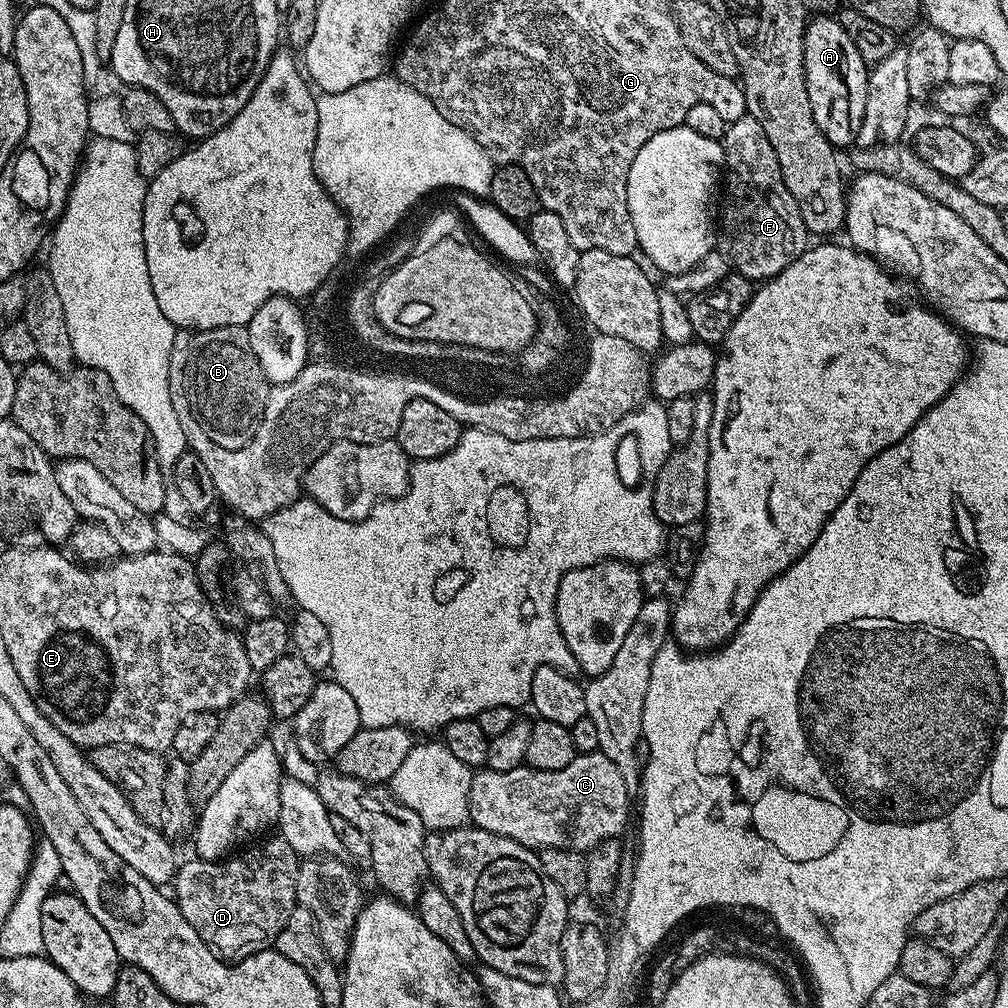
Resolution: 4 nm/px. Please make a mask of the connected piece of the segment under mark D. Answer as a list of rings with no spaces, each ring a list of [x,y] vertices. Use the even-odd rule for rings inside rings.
[[[283,838],[268,840],[261,848],[248,852],[245,856],[233,855],[219,862],[191,858],[176,869],[174,881],[174,899],[180,908],[180,916],[186,918],[194,930],[206,942],[209,948],[225,962],[245,960],[259,952],[267,952],[273,947],[282,934],[282,926],[286,926],[286,918],[296,909],[296,875],[300,869],[300,860],[295,850]]]

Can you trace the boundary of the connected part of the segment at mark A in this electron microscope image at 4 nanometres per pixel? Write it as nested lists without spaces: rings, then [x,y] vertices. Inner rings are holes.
[[[820,14],[816,21],[804,30],[804,73],[806,90],[810,94],[810,110],[818,130],[837,150],[847,149],[856,144],[858,130],[862,130],[862,114],[866,114],[866,86],[869,65],[864,63],[854,38],[846,34],[839,19]],[[848,144],[848,145],[847,145]]]

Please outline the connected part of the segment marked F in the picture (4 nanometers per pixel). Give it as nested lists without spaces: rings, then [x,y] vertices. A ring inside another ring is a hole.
[[[747,114],[731,121],[725,127],[722,143],[728,197],[725,200],[723,197],[722,215],[718,220],[718,250],[737,273],[753,282],[767,282],[778,273],[784,272],[790,262],[794,262],[805,252],[810,244],[810,233],[802,222],[802,214],[790,190],[786,190],[786,182],[778,166],[778,154],[774,154],[774,146],[770,146],[770,138],[766,138],[762,122]]]

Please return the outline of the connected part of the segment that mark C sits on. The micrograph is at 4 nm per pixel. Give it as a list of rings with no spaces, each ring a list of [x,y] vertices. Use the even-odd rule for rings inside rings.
[[[599,750],[579,753],[574,758],[574,762],[570,762],[570,766],[562,766],[562,770],[538,770],[527,766],[521,766],[514,770],[494,770],[485,766],[472,772],[472,781],[468,787],[468,819],[475,827],[488,830],[491,834],[504,835],[506,838],[513,839],[514,842],[521,843],[524,847],[535,850],[565,848],[566,850],[587,853],[588,849],[596,846],[598,842],[623,837],[622,834],[628,828],[628,818],[631,814],[633,817],[634,800],[626,790],[626,782],[622,782],[622,774],[618,774],[618,766],[614,766],[614,762],[610,762],[610,758],[606,758]]]

